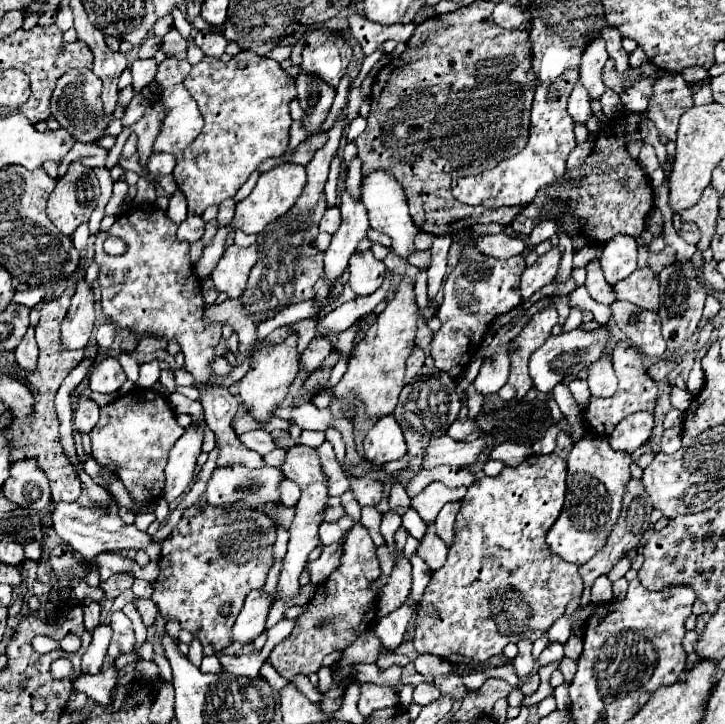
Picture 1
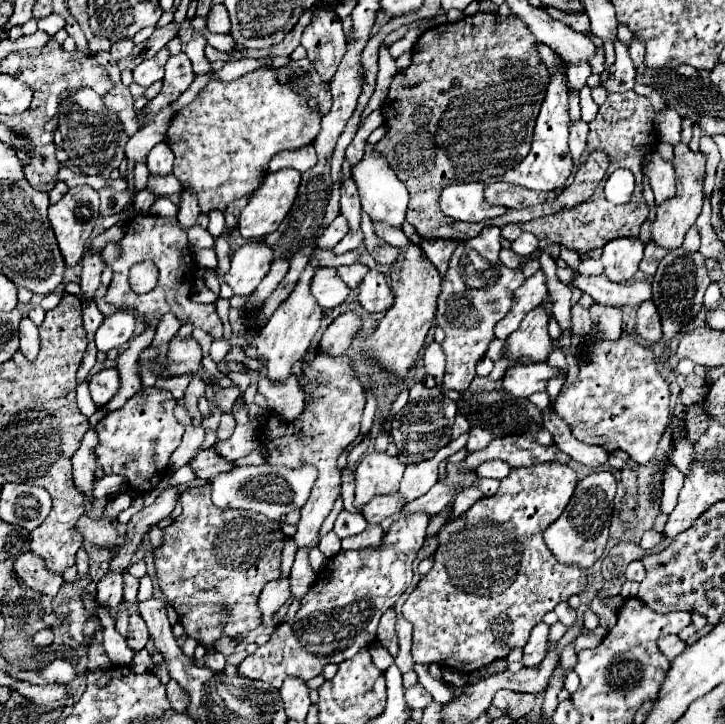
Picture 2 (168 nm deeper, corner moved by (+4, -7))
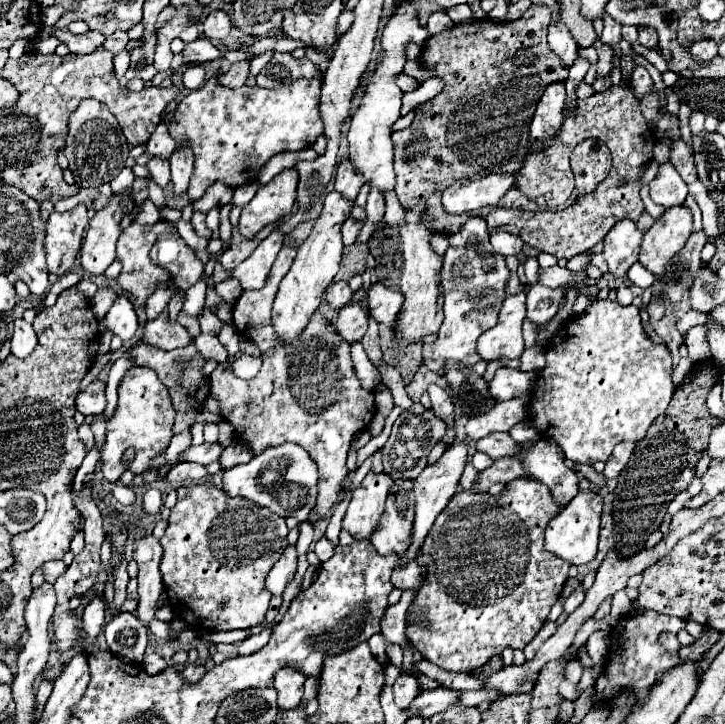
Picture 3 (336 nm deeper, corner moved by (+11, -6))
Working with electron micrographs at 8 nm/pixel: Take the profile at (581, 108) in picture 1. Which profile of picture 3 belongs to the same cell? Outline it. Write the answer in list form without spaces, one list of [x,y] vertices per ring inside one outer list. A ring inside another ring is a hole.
[[[557,15],[551,23],[549,23],[549,45],[553,47],[555,55],[561,57],[561,61],[571,67],[577,55],[577,43],[571,37],[569,29],[565,27],[565,23],[561,21],[561,15]]]

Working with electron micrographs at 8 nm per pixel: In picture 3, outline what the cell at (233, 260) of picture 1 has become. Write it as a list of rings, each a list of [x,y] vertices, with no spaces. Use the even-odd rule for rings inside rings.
[[[275,229],[243,263],[237,265],[237,269],[233,271],[233,277],[241,281],[243,289],[265,287],[271,265],[279,249],[283,247],[283,239],[285,239],[285,231]]]

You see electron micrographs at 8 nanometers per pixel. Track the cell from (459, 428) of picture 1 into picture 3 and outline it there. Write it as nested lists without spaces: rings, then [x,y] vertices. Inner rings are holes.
[[[493,433],[489,437],[483,437],[475,443],[477,451],[485,451],[489,453],[493,459],[501,459],[501,457],[511,457],[517,447],[521,447],[517,441],[513,441],[509,437],[509,433]]]

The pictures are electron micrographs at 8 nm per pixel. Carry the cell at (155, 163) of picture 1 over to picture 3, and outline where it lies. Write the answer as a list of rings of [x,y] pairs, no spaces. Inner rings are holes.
[[[161,121],[157,125],[157,129],[153,131],[153,135],[147,141],[147,153],[151,153],[153,157],[161,157],[161,159],[169,159],[169,155],[175,151],[177,143],[175,139],[169,135],[167,125]]]

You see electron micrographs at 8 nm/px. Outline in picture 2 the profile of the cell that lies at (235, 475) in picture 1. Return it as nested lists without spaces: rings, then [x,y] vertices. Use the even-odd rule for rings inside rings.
[[[268,462],[262,466],[242,466],[230,472],[222,472],[212,480],[212,504],[218,508],[238,508],[264,514],[272,522],[280,522],[284,514],[294,508],[302,508],[308,500],[308,492],[316,480],[314,468],[272,468]]]

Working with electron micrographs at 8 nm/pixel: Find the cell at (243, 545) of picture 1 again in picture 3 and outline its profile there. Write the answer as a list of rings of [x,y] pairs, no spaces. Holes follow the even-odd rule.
[[[213,483],[179,487],[177,497],[177,505],[169,515],[169,527],[161,537],[161,577],[169,597],[169,607],[197,631],[249,629],[261,623],[271,601],[271,593],[265,591],[265,577],[271,571],[273,563],[279,559],[281,551],[285,551],[287,547],[289,529],[285,519],[271,513],[269,509],[265,511],[261,507],[255,507],[249,499],[229,497]],[[223,599],[227,599],[225,607],[221,607]]]

